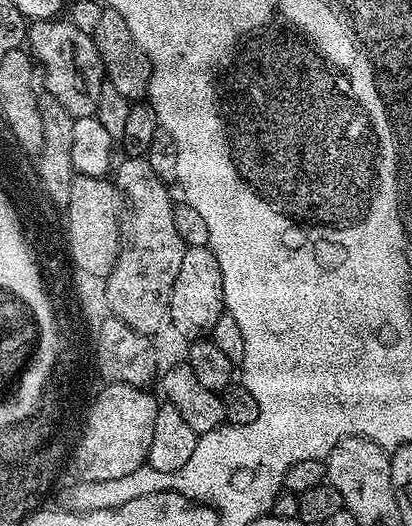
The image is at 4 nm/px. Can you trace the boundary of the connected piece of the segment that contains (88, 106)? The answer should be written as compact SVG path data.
M34 20L28 26L28 50L43 74L46 92L56 96L74 119L97 115L104 71L91 35L80 32L68 20Z

